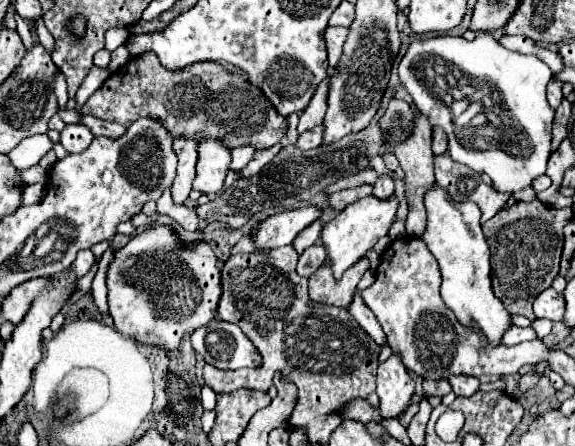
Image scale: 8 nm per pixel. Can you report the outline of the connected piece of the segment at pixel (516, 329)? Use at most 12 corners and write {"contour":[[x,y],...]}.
{"contour":[[512,326],[504,334],[504,346],[538,340],[534,328]]}

